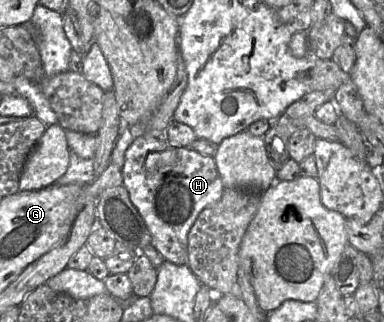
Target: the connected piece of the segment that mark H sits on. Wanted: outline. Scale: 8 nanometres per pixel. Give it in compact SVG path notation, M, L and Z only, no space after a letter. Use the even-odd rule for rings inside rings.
M139 132L125 152L125 162L122 165L123 185L129 193L129 198L143 218L152 237L152 245L165 261L176 265L188 263L188 233L199 214L207 207L217 203L225 189L220 178L214 156L204 156L188 147L175 147L164 136L154 136L151 133ZM158 152L161 157L157 161L158 169L147 171L144 167L149 153Z

